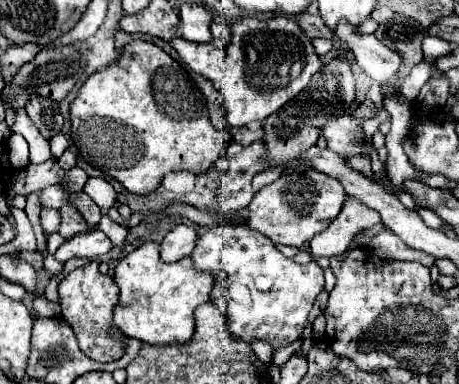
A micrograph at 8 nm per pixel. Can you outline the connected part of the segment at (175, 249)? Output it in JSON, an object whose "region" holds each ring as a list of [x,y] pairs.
{"region":[[[185,223],[173,227],[161,241],[161,259],[179,261],[183,257],[189,257],[191,251],[195,249],[195,239],[197,239],[197,233],[193,227]]]}

